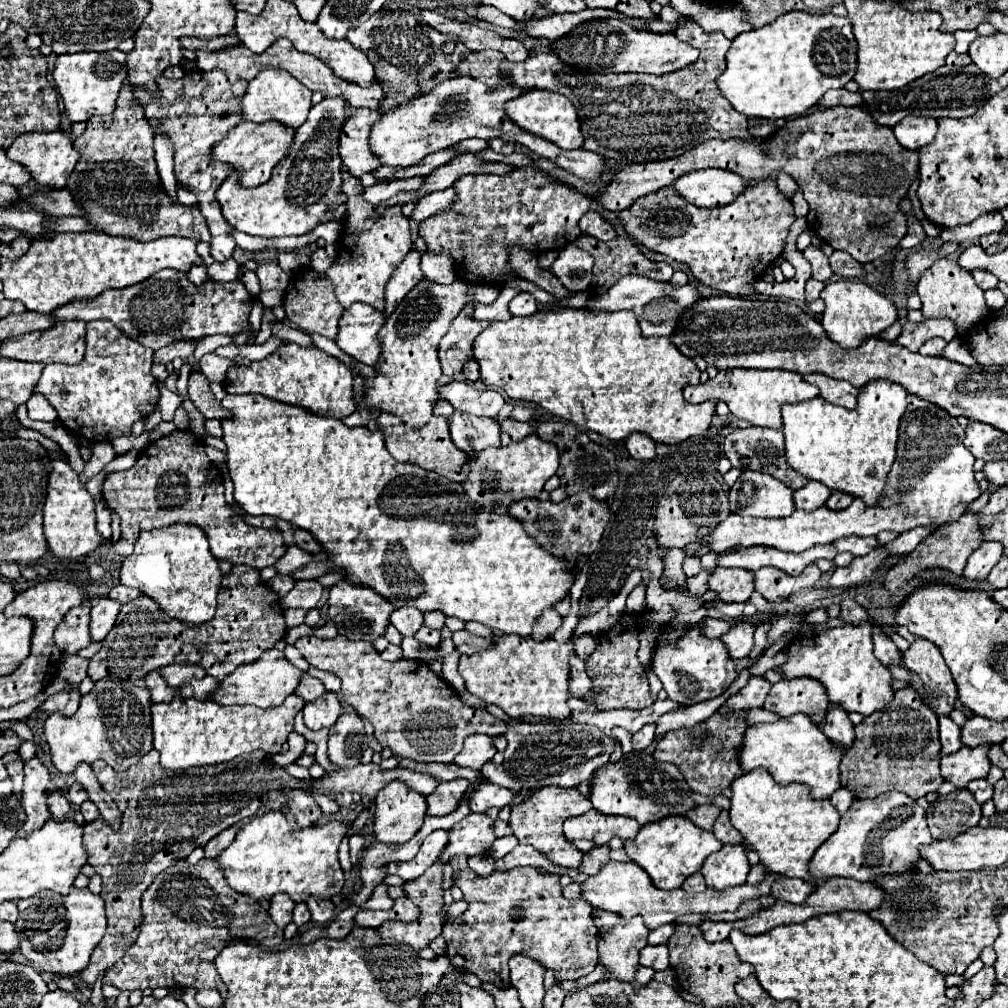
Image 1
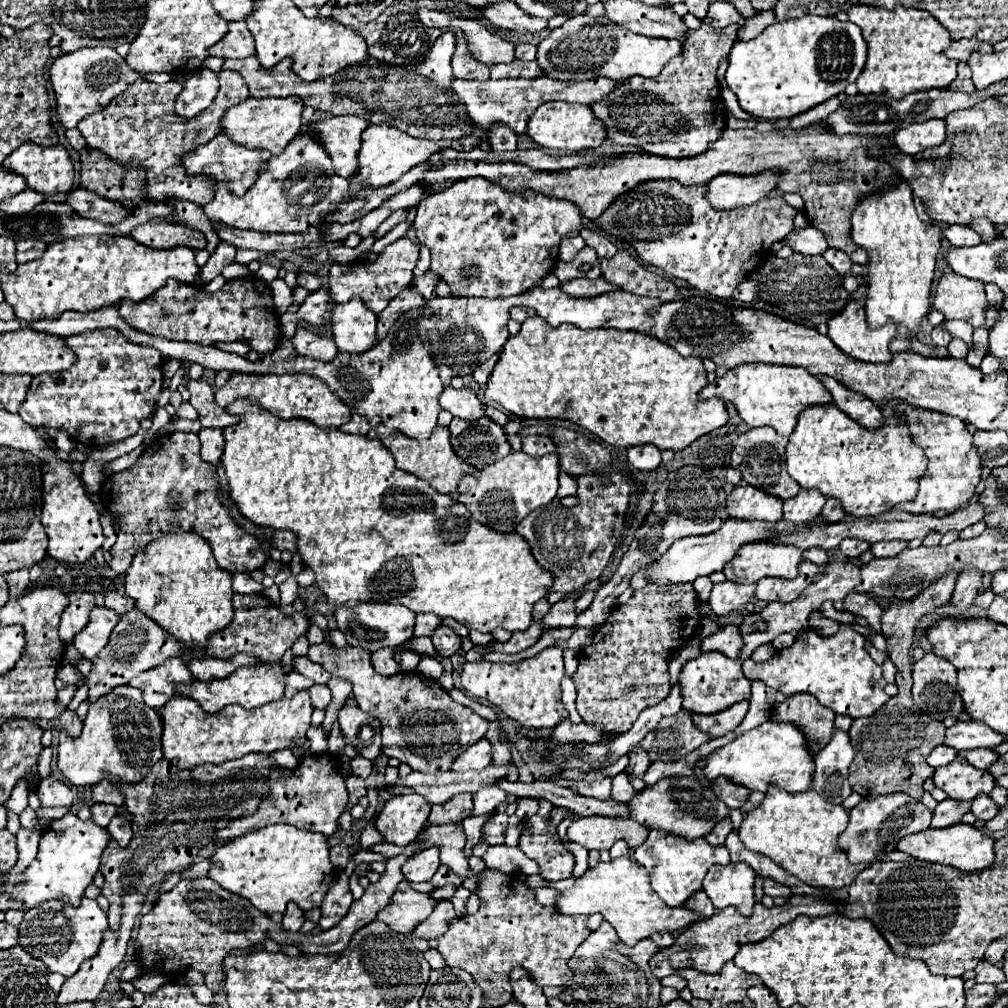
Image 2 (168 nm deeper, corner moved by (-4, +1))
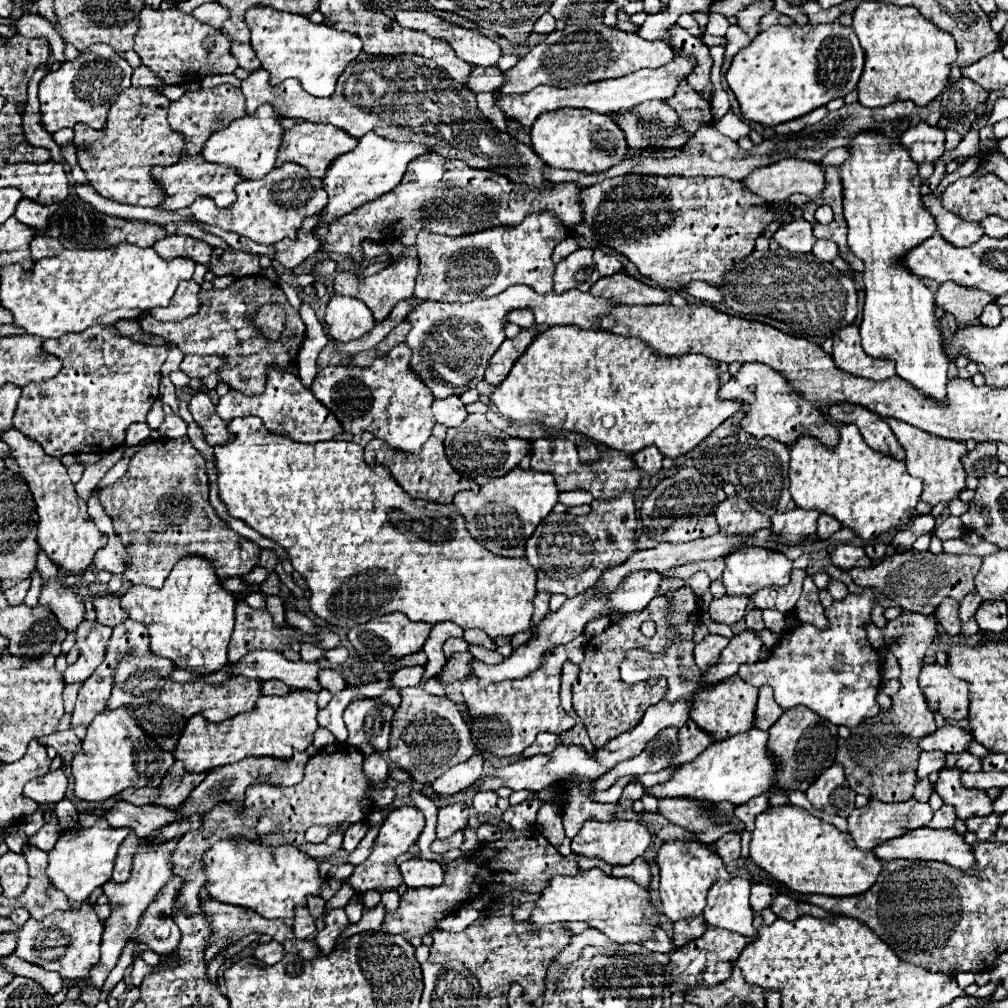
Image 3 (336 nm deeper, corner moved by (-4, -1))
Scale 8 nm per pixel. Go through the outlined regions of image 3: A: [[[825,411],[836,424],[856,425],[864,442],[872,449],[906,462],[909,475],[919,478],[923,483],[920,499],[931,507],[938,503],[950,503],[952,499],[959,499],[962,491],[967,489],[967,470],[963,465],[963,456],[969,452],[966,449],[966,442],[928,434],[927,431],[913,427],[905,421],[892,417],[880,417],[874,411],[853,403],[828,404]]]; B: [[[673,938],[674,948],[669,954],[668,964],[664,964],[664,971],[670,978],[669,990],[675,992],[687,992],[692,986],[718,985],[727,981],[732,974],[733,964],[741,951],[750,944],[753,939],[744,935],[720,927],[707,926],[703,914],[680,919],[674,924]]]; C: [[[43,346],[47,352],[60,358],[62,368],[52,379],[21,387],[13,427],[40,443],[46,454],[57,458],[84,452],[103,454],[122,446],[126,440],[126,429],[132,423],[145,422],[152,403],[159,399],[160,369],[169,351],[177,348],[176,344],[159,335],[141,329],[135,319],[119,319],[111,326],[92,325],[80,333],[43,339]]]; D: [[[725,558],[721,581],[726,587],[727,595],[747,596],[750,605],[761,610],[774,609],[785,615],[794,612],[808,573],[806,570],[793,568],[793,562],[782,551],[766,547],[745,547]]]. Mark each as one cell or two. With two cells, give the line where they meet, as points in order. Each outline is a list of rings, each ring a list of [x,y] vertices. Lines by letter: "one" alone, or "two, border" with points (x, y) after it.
A: two, border (885, 418), (884, 420), (889, 426), (891, 433), (904, 451), (905, 461)
B: two, border (707, 926), (705, 931), (698, 937), (692, 938), (675, 949)
C: two, border (110, 326), (124, 336), (143, 344), (163, 346), (168, 351)
D: two, border (793, 568), (790, 573), (790, 580), (786, 584), (763, 586), (756, 590), (749, 598)

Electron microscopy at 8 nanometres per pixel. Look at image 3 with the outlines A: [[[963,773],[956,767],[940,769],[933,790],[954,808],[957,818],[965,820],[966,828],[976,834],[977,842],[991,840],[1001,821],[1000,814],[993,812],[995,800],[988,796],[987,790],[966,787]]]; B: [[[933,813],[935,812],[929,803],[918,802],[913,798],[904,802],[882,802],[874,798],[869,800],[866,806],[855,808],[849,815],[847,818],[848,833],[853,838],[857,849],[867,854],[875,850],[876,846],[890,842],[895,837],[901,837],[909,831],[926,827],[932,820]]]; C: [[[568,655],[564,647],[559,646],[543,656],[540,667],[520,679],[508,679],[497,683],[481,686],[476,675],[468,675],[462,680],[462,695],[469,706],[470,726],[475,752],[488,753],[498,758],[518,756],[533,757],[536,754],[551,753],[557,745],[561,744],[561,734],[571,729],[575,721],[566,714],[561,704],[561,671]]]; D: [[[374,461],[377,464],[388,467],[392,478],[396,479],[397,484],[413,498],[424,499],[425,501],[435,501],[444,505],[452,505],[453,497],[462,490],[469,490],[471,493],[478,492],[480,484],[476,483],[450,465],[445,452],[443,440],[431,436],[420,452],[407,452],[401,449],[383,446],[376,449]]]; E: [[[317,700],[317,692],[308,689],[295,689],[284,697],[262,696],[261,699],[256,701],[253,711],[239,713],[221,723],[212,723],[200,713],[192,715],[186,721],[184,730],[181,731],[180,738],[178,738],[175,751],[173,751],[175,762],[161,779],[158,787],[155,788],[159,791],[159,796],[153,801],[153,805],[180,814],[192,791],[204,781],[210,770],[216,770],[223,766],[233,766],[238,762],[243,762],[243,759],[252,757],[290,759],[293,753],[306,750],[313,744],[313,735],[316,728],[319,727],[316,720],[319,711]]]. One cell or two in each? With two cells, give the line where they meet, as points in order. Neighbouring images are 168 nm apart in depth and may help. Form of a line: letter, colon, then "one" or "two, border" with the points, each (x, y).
A: two, border (993, 812), (984, 815), (971, 814), (965, 820)
B: one
C: two, border (560, 734), (549, 731), (540, 732), (531, 744), (520, 753)
D: one
E: two, border (175, 760), (179, 760), (183, 768), (190, 772), (204, 770), (207, 772)

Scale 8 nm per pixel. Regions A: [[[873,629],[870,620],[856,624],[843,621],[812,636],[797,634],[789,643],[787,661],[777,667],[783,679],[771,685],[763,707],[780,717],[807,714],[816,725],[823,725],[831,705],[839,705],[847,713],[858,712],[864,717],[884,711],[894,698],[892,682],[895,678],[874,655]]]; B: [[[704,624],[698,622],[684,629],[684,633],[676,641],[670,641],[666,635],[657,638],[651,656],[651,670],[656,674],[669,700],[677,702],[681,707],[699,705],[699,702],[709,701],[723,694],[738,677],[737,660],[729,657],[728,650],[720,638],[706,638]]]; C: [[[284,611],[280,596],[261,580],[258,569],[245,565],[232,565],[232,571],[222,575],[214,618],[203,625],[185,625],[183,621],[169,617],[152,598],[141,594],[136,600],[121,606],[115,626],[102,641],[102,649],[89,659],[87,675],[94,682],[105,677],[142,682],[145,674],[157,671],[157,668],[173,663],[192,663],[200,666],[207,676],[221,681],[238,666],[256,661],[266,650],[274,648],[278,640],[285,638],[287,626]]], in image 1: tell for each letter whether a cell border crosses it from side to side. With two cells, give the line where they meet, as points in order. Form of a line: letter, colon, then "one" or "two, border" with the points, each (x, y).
A: two, border (783, 679), (785, 677), (799, 676), (812, 677), (823, 686), (824, 693), (831, 704)
B: one
C: one

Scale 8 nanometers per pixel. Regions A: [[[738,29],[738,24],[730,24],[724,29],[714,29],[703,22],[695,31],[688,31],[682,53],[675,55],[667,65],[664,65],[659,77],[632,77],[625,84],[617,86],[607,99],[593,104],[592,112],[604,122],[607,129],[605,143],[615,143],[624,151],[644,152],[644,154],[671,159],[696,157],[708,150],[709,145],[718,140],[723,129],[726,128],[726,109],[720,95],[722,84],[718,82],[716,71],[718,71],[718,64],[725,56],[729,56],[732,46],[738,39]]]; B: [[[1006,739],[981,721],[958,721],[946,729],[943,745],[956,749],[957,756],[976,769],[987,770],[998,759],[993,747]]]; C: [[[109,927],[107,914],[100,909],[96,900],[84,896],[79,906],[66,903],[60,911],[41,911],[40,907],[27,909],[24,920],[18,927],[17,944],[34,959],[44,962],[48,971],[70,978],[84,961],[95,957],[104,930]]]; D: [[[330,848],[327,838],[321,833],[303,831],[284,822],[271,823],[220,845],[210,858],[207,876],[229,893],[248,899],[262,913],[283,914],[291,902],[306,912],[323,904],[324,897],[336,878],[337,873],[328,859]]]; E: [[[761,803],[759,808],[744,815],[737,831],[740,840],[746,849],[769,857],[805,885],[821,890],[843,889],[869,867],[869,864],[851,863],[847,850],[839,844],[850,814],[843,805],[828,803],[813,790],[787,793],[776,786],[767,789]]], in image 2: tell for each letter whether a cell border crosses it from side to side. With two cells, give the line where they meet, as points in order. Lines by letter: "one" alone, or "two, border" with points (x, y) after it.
A: one
B: two, border (992, 749), (980, 747), (963, 749), (957, 752)
C: one
D: one
E: one

